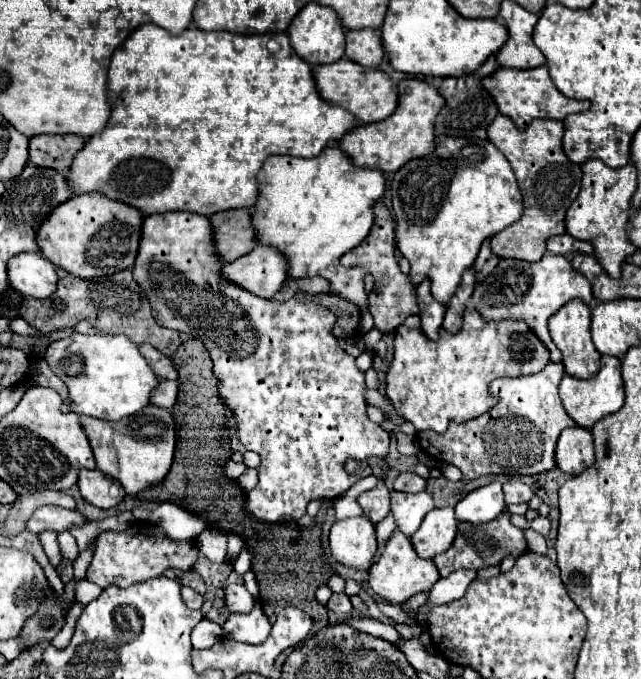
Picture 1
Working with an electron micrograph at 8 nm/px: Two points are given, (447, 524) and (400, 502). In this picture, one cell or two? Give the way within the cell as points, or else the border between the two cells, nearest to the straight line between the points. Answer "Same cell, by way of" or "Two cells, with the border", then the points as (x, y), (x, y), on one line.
Two cells, with the border (410, 536), (419, 529), (425, 515), (436, 508)

